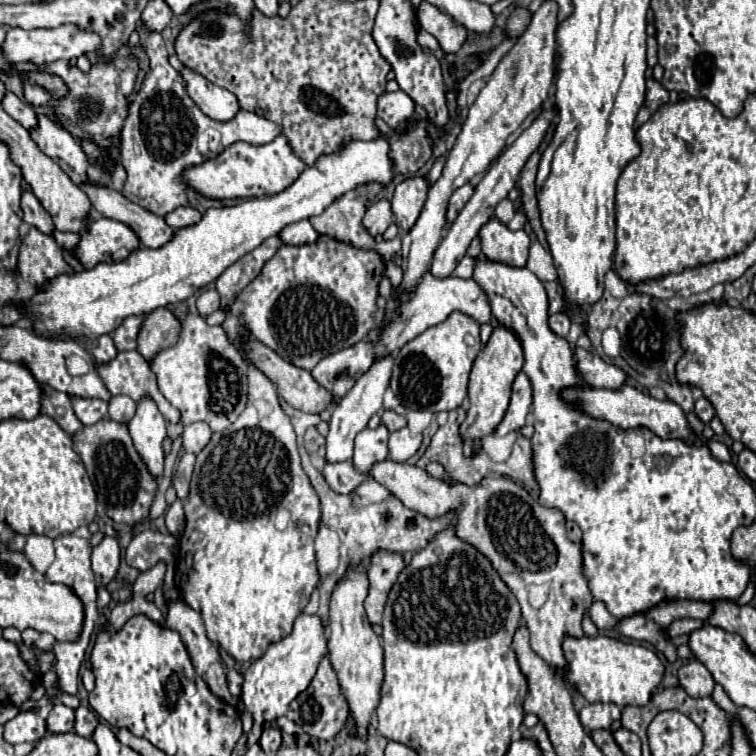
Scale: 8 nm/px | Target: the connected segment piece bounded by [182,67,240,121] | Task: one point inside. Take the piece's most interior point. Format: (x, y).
(218, 103)

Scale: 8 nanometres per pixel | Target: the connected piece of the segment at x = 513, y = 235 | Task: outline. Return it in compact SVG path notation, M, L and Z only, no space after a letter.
M490 219L478 235L482 241L482 253L490 261L510 267L526 267L530 237L522 229L510 231L502 221Z

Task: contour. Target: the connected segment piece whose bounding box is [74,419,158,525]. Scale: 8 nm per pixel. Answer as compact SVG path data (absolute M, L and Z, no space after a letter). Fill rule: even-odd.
M102 419L96 425L84 427L82 433L74 437L74 447L84 461L88 475L92 475L98 503L106 509L106 515L110 519L116 523L134 525L148 515L158 485L152 483L152 475L148 475L148 469L136 453L126 425Z

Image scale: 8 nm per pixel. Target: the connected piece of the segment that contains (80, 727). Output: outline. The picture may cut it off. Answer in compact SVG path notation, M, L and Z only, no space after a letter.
M78 707L76 709L76 727L74 731L82 737L90 737L94 733L94 729L98 727L98 717L92 709L86 709L86 707Z

